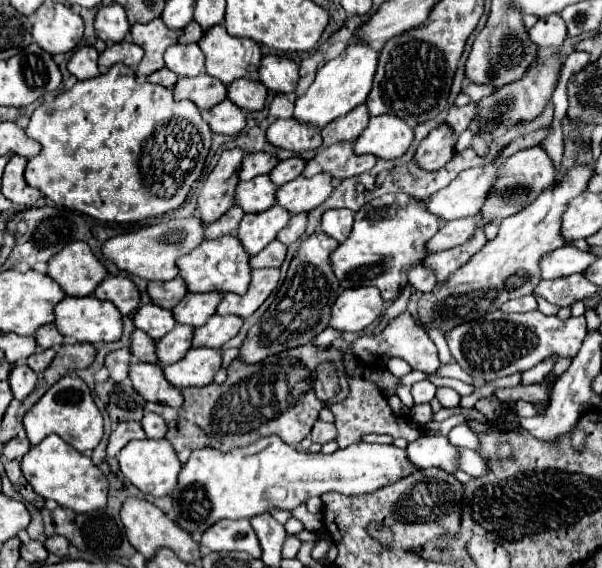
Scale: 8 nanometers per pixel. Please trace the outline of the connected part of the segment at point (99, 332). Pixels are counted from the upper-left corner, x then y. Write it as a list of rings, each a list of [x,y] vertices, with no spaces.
[[[68,296],[62,302],[58,302],[58,306],[54,308],[54,324],[66,338],[72,338],[76,342],[98,344],[98,342],[112,342],[122,336],[122,314],[116,310],[112,302],[102,302],[94,296],[84,298]]]

